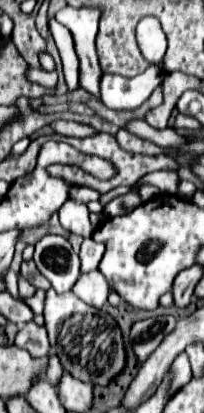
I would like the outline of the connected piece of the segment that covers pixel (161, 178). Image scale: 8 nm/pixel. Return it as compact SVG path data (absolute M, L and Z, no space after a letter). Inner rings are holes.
M158 171L158 173L148 173L142 179L138 179L138 183L134 187L130 187L132 191L140 189L142 185L154 185L160 189L160 193L176 193L178 187L178 173L176 171Z

